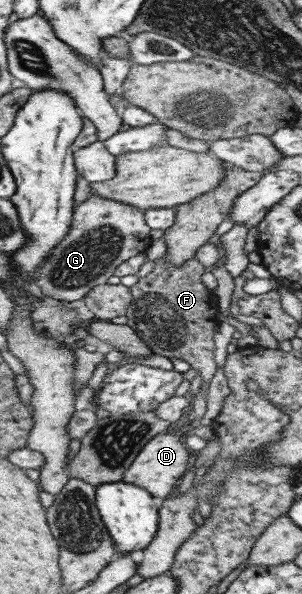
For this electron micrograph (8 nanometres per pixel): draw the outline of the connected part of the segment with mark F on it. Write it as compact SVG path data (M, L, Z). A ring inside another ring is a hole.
M159 258L151 273L142 277L131 287L133 292L132 307L127 312L127 324L140 335L141 340L151 346L157 355L171 359L181 358L199 371L195 386L201 391L193 395L192 416L198 422L207 411L206 394L210 379L217 373L215 363L216 331L219 325L219 301L213 290L203 283L203 275L209 268L197 258L185 261L181 267L171 265Z

